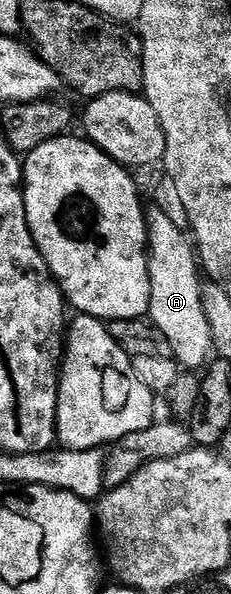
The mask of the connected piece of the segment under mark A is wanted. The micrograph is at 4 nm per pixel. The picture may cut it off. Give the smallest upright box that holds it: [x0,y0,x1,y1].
[145,205,214,368]

